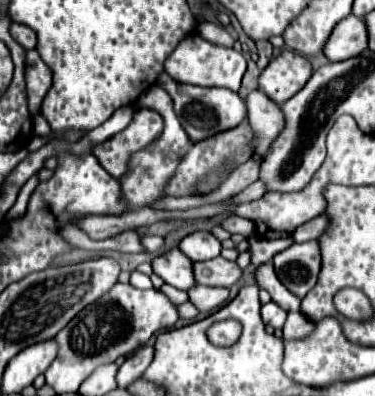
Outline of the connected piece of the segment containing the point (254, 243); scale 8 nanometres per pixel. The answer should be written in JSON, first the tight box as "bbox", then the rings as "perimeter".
{"bbox":[249,235,293,265],"perimeter":[[[251,235],[249,239],[249,253],[251,253],[251,265],[261,265],[263,261],[271,261],[273,255],[277,255],[279,251],[287,249],[293,241],[287,237],[287,239],[261,239],[261,237],[255,237]]]}

